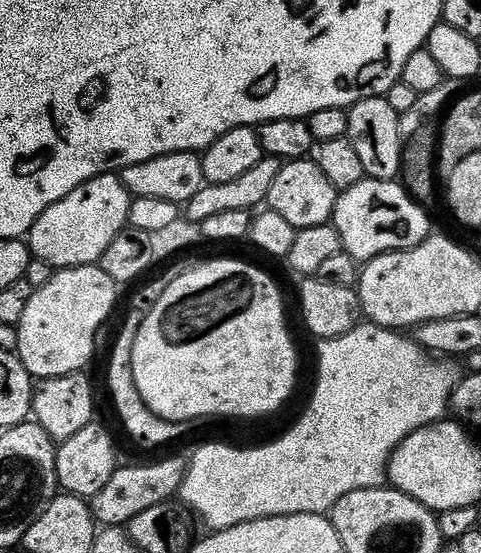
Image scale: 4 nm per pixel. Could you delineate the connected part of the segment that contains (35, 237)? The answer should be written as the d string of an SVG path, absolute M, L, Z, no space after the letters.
M120 174L96 175L83 181L83 185L71 189L67 197L59 197L59 201L47 205L47 209L43 209L43 213L39 213L37 220L29 227L27 242L32 258L47 261L55 269L96 264L100 260L103 249L111 245L111 237L125 230L129 222L130 198L129 190L121 183Z

